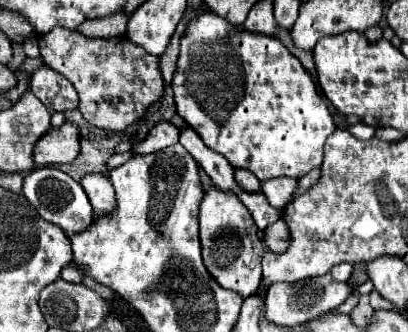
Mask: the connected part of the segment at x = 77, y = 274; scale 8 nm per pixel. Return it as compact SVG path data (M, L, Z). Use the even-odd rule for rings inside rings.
M75 264L65 266L65 272L61 274L61 278L69 280L69 282L81 282L81 280L83 280L83 276L85 276L85 272L83 272L79 266L75 266Z

